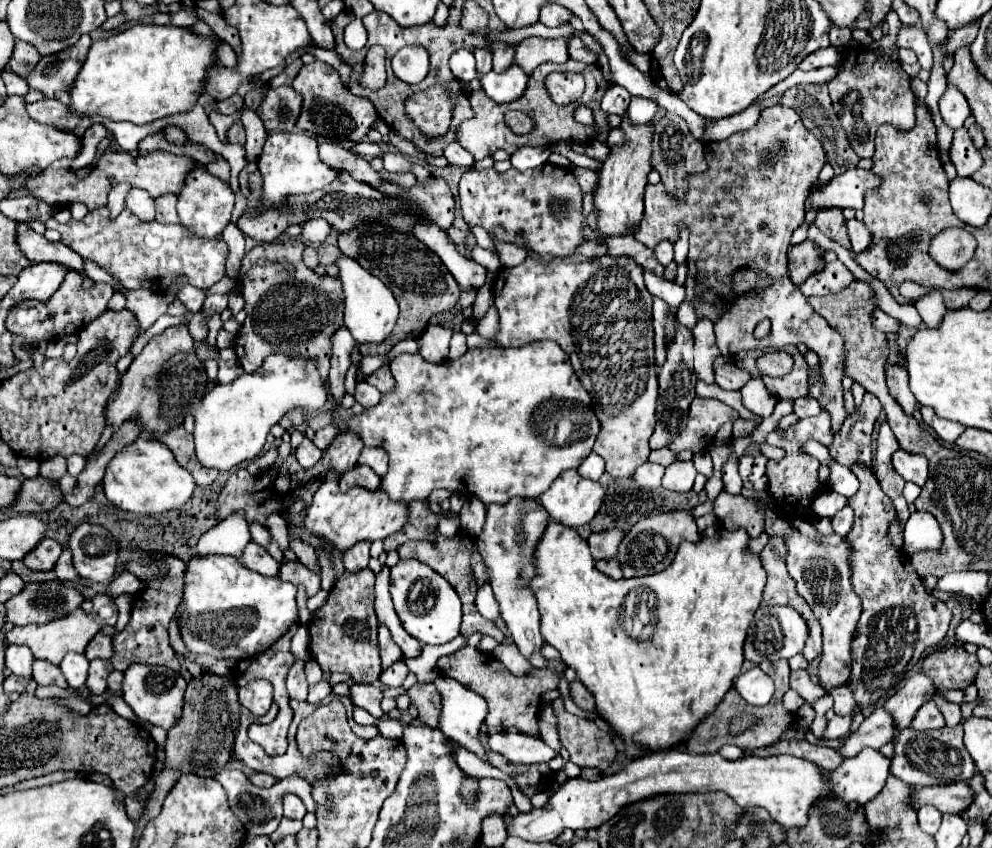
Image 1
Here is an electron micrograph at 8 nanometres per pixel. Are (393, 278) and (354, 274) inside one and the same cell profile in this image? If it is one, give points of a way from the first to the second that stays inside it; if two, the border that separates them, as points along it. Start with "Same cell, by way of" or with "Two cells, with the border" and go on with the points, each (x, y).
Two cells, with the border (343, 255), (356, 260), (358, 264), (362, 265), (362, 268), (371, 272), (376, 278), (379, 278), (396, 297), (399, 304), (399, 318), (392, 333)

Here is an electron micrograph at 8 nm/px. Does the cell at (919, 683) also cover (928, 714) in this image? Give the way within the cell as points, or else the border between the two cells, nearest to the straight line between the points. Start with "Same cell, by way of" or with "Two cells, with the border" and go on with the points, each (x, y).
Two cells, with the border (910, 727), (910, 724), (912, 723), (913, 717), (916, 715), (916, 712), (918, 712), (918, 710), (926, 702), (931, 701)

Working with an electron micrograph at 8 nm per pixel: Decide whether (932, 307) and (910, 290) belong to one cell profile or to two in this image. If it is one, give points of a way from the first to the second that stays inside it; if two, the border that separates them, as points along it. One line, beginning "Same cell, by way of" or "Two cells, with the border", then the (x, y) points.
Two cells, with the border (915, 305), (916, 302), (920, 300), (920, 298), (923, 298), (924, 296), (926, 296), (926, 294), (929, 294), (931, 289)

